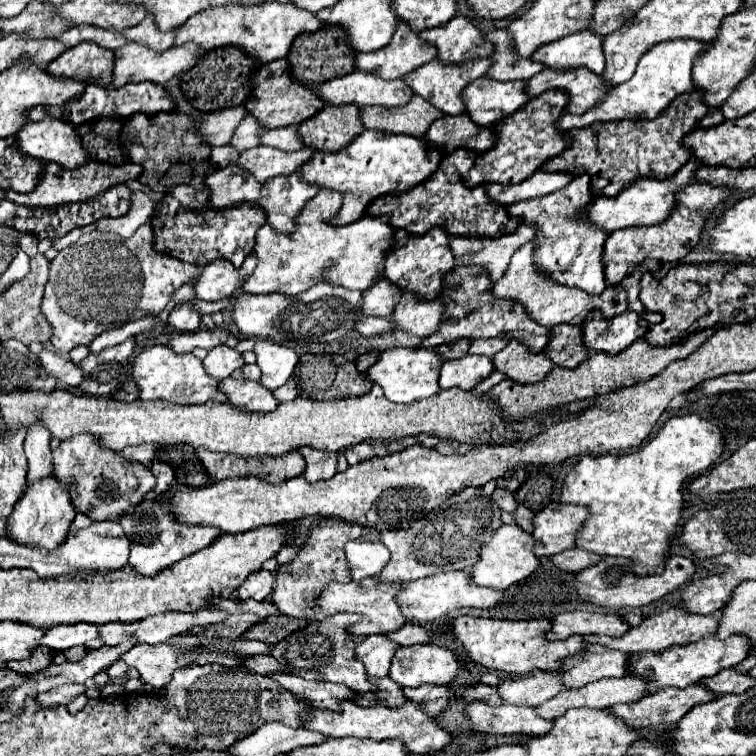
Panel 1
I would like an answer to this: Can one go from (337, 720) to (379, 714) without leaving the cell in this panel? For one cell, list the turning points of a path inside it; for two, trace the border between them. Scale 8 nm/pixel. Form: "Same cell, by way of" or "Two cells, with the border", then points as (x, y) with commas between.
Same cell, by way of (359, 716)

